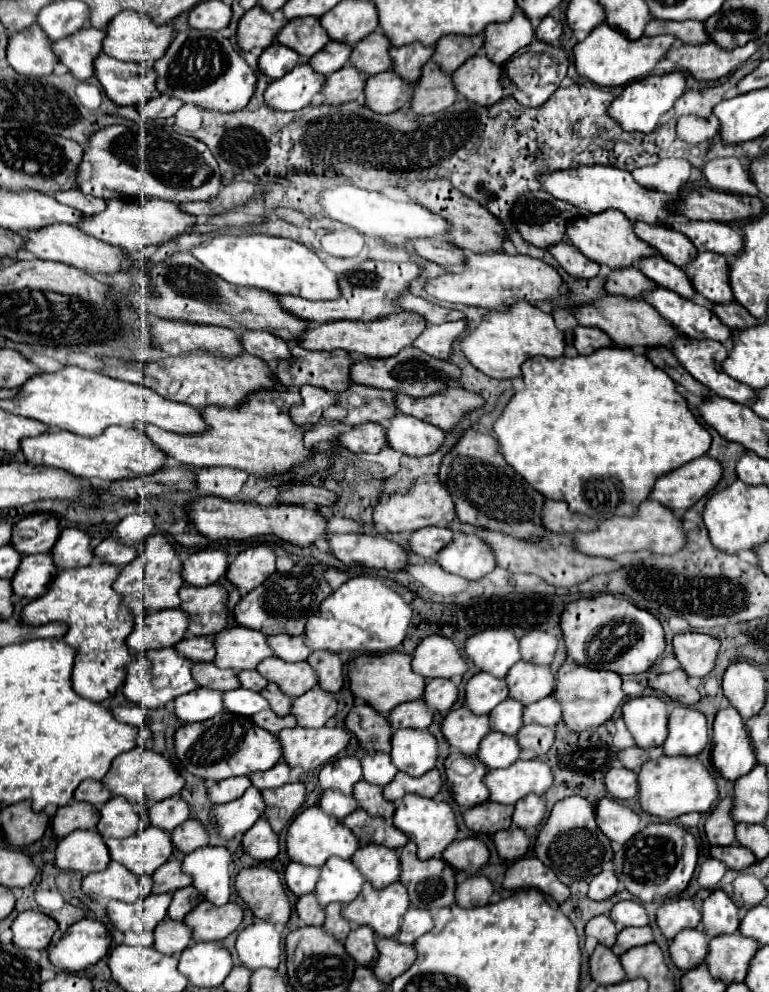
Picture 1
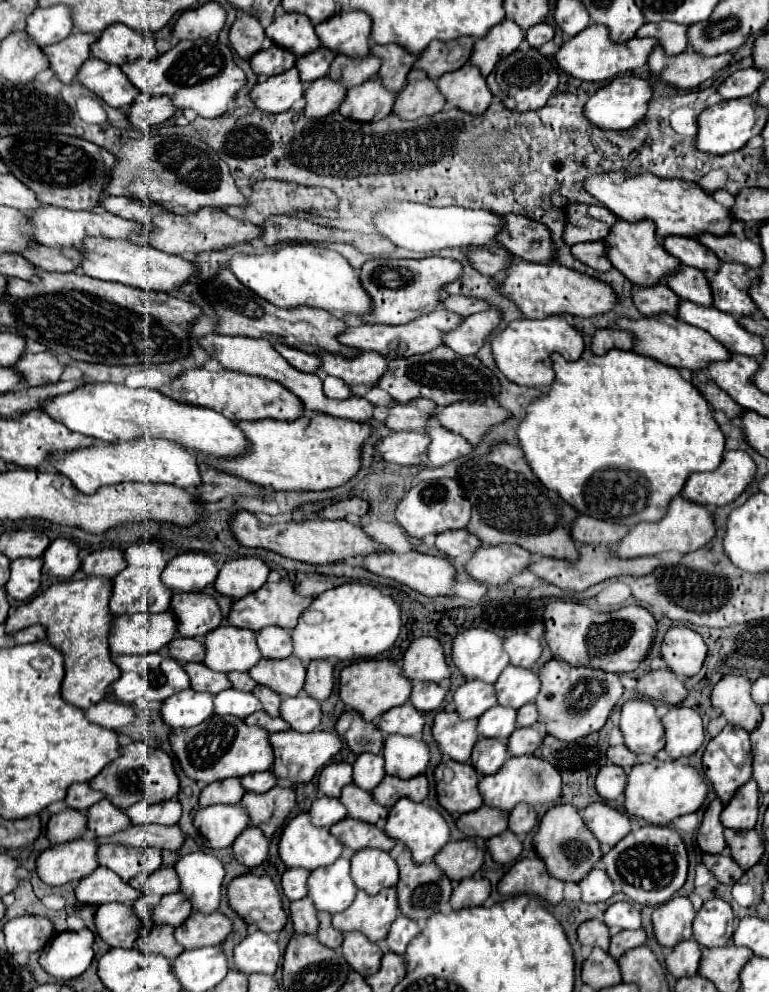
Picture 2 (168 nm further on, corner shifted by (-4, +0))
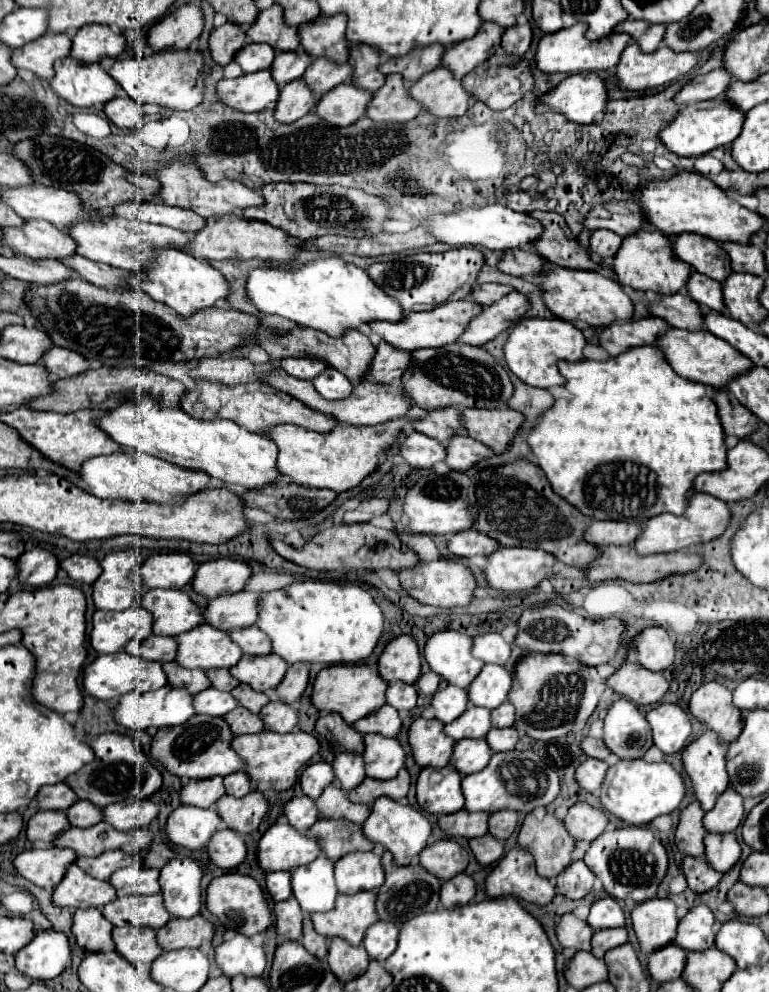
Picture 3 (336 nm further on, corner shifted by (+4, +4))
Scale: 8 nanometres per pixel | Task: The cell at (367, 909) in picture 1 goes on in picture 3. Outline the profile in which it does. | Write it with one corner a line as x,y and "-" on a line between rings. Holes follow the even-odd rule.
375,891
337,895
337,903
331,911
311,913
315,931
325,933
329,939
341,937
351,945
361,945
367,927
379,919
375,901
377,901

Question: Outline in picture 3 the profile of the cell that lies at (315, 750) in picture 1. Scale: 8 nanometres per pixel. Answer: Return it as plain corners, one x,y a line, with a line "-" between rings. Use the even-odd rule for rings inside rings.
263,729
261,733
253,735
239,735
233,739
233,749
239,751
239,755
247,763
247,775
257,783
257,791
265,793
269,789
285,791
293,787
297,781
299,771
311,761
313,755
319,753
319,741
311,733
293,731
293,733
275,733
269,729

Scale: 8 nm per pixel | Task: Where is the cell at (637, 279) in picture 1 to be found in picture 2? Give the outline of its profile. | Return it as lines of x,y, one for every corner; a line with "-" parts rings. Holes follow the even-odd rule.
665,283
655,287
639,287
639,291
633,293
633,301
645,317
653,317
657,313
677,317
677,303
681,303
681,299

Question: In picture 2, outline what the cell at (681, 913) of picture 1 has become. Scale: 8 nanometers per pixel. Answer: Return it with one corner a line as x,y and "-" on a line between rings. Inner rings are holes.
673,897
669,903
655,907
651,921
657,943
671,949
677,943
689,939
693,919
695,911
687,897

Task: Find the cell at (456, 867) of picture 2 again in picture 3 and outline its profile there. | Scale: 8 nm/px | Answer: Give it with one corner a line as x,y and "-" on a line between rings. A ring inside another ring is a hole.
441,839
425,847
419,859
421,867
429,869
429,873
437,875
441,881
449,881
451,877
465,871
469,863
469,853
455,839

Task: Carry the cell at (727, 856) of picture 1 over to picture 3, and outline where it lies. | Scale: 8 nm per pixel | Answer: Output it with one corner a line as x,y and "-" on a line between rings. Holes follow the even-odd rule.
685,857
683,859
683,873
687,877
689,889
695,893
703,893
703,891
713,889
723,877
723,873
713,869
705,861
705,857
699,857
699,859
697,857

